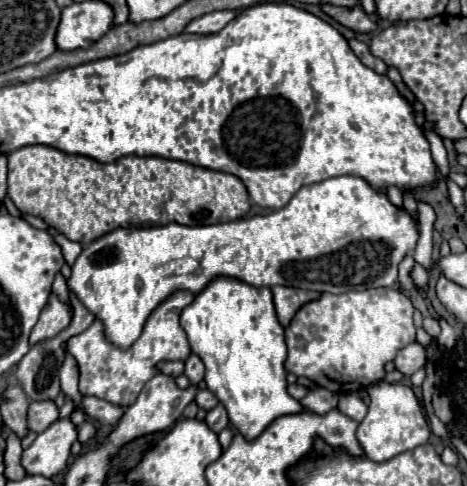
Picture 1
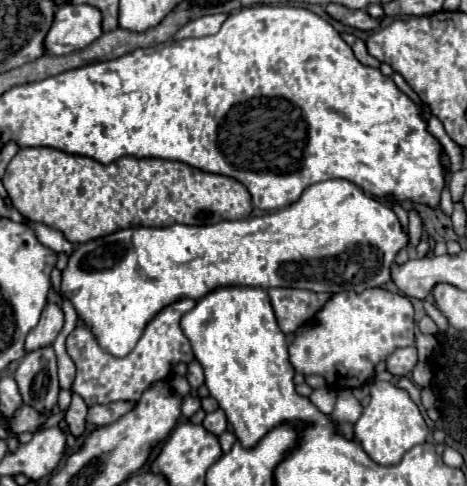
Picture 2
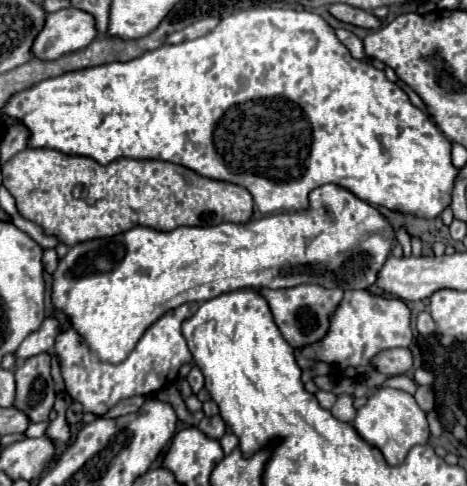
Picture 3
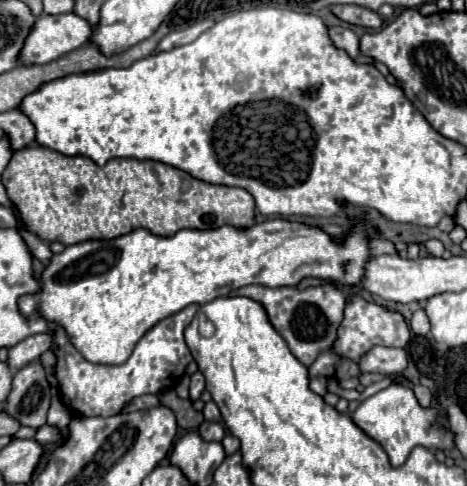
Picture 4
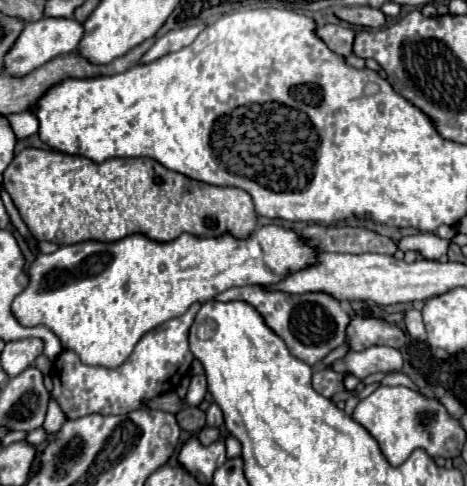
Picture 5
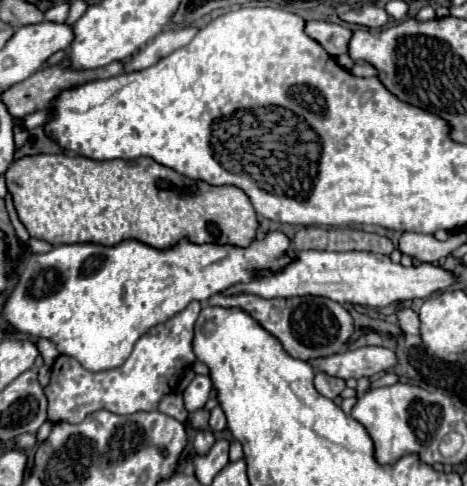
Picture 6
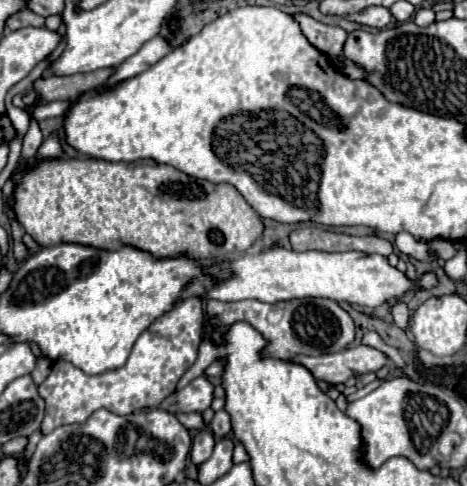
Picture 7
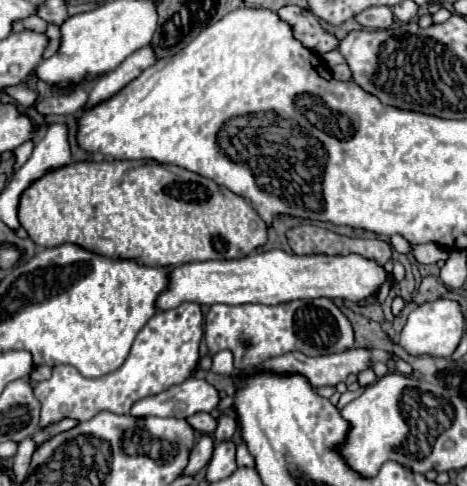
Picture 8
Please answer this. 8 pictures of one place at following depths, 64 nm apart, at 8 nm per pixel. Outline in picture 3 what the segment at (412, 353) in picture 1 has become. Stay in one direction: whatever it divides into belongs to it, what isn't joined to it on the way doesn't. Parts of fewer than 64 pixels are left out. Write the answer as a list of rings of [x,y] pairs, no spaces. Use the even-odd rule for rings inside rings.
[[[406,348],[382,350],[372,358],[372,366],[386,376],[406,374],[412,368],[412,354]]]

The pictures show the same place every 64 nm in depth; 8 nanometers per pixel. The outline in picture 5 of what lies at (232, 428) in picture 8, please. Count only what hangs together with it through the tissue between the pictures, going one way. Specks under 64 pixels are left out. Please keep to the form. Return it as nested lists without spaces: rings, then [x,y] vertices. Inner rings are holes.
[[[212,404],[212,406],[208,408],[206,416],[208,416],[208,426],[222,428],[222,424],[224,424],[224,416],[222,416],[222,410],[220,410],[216,404]]]

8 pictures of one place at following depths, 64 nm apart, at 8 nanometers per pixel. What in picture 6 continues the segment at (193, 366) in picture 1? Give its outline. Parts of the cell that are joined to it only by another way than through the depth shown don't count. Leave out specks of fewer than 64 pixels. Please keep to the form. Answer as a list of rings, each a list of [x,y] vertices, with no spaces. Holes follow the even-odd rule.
[[[196,376],[188,388],[184,390],[184,408],[188,412],[194,412],[194,410],[200,410],[204,408],[204,404],[208,402],[208,396],[210,396],[210,390],[212,390],[212,382],[208,376]]]

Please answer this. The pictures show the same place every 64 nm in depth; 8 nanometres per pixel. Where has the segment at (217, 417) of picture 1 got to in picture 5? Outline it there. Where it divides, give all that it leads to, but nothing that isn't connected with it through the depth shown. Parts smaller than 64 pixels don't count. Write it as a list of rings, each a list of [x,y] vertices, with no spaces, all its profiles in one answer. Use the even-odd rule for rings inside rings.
[[[206,426],[206,428],[202,428],[202,430],[198,432],[198,440],[200,440],[202,446],[208,446],[208,444],[216,442],[218,438],[220,438],[218,428],[210,428],[210,426]]]

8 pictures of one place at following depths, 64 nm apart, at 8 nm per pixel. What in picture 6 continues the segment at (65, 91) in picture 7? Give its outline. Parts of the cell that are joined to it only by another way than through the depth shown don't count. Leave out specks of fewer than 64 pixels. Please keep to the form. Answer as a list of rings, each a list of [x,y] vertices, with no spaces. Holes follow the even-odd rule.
[[[64,60],[64,62],[56,64],[54,68],[38,70],[38,72],[34,72],[28,80],[24,80],[24,82],[20,82],[20,84],[14,84],[12,88],[8,88],[8,92],[4,92],[2,100],[4,100],[4,104],[8,106],[8,112],[10,112],[12,116],[28,116],[28,114],[32,114],[32,112],[36,112],[36,110],[50,108],[52,102],[54,102],[54,100],[60,96],[60,92],[64,92],[64,90],[72,90],[72,88],[82,86],[82,84],[86,84],[86,82],[112,78],[112,76],[118,76],[118,74],[122,74],[122,72],[124,72],[124,68],[122,68],[120,62],[112,62],[112,64],[108,64],[108,66],[104,66],[104,68],[96,68],[96,70],[80,70],[80,72],[76,72],[76,70],[70,70],[70,68],[68,68],[68,60]]]

